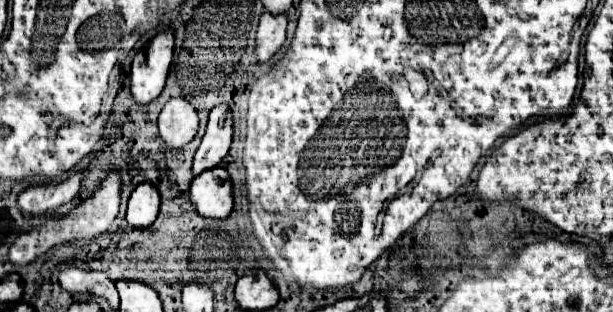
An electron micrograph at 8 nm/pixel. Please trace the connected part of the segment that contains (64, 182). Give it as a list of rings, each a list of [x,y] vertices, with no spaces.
[[[76,171],[54,183],[32,185],[18,195],[18,205],[32,215],[52,211],[76,197],[76,193],[80,191],[80,181],[82,181],[82,173]]]

